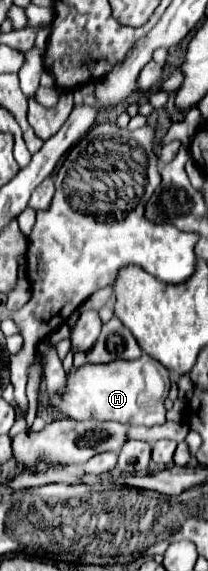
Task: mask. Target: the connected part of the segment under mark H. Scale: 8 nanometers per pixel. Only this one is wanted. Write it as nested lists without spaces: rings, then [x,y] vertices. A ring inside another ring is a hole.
[[[143,354],[139,360],[113,360],[105,364],[85,362],[67,374],[63,394],[51,396],[51,406],[71,420],[115,420],[131,426],[161,426],[165,424],[163,400],[169,392],[169,372],[157,360]]]

